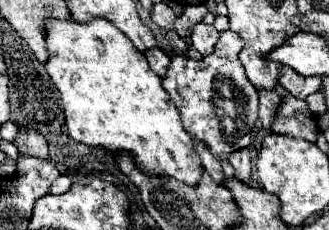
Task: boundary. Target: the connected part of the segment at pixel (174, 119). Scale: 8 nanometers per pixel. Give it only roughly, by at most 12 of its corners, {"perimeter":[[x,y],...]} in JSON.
{"perimeter":[[45,21],[69,137],[187,185],[201,159],[109,21]]}

